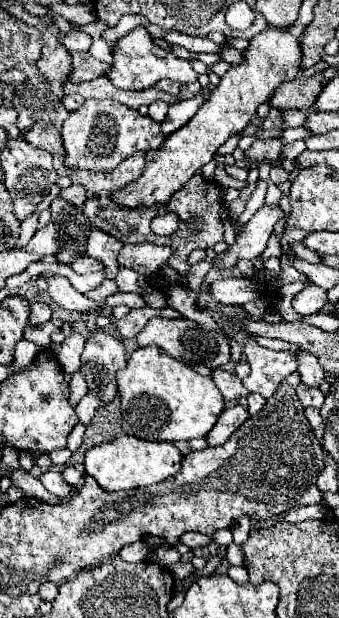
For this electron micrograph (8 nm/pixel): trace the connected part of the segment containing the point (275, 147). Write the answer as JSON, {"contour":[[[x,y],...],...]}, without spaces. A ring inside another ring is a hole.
{"contour":[[[279,136],[277,138],[269,138],[269,140],[257,140],[249,150],[245,150],[245,160],[239,160],[237,164],[241,168],[245,168],[247,160],[261,162],[263,158],[275,162],[275,160],[279,160],[277,156],[281,156],[281,150],[283,150],[283,142],[281,142]]]}

